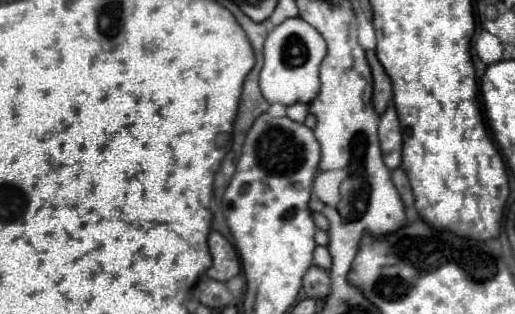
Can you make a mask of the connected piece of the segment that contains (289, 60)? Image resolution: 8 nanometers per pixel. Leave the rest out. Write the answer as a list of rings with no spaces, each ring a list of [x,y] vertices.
[[[301,16],[287,18],[265,40],[265,62],[259,74],[259,86],[267,102],[285,106],[311,102],[319,94],[319,64],[327,54],[325,38]]]

